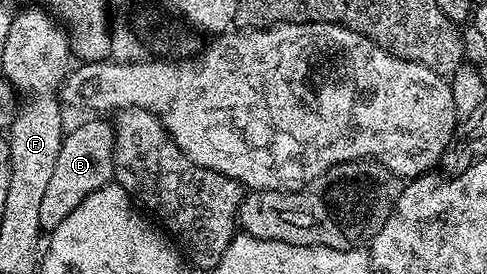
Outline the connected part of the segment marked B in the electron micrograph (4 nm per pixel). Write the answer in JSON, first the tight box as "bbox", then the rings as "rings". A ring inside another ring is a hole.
{"bbox":[38,123,114,230],"rings":[[[111,123],[96,124],[93,128],[76,128],[64,137],[64,145],[58,150],[58,162],[54,162],[54,175],[46,185],[46,195],[38,218],[40,227],[53,230],[64,218],[92,192],[109,183],[114,176],[112,145],[114,128]]]}

